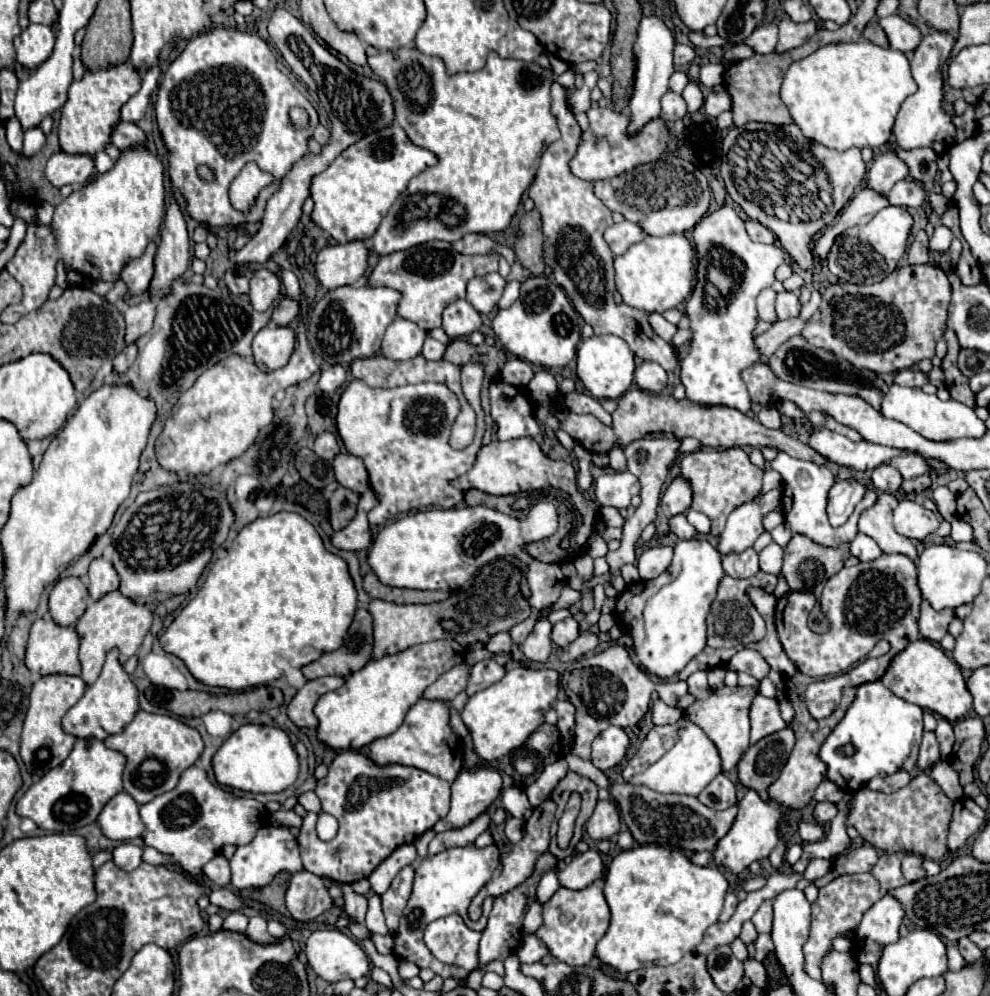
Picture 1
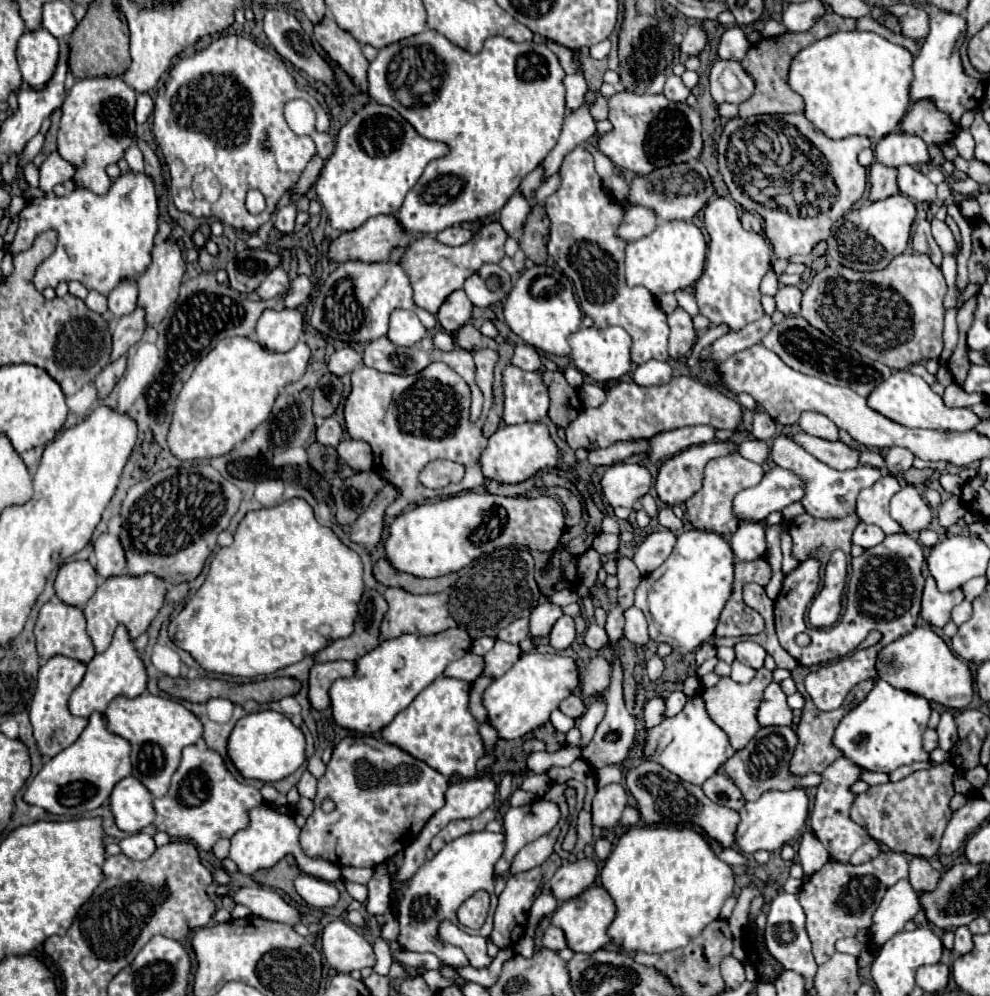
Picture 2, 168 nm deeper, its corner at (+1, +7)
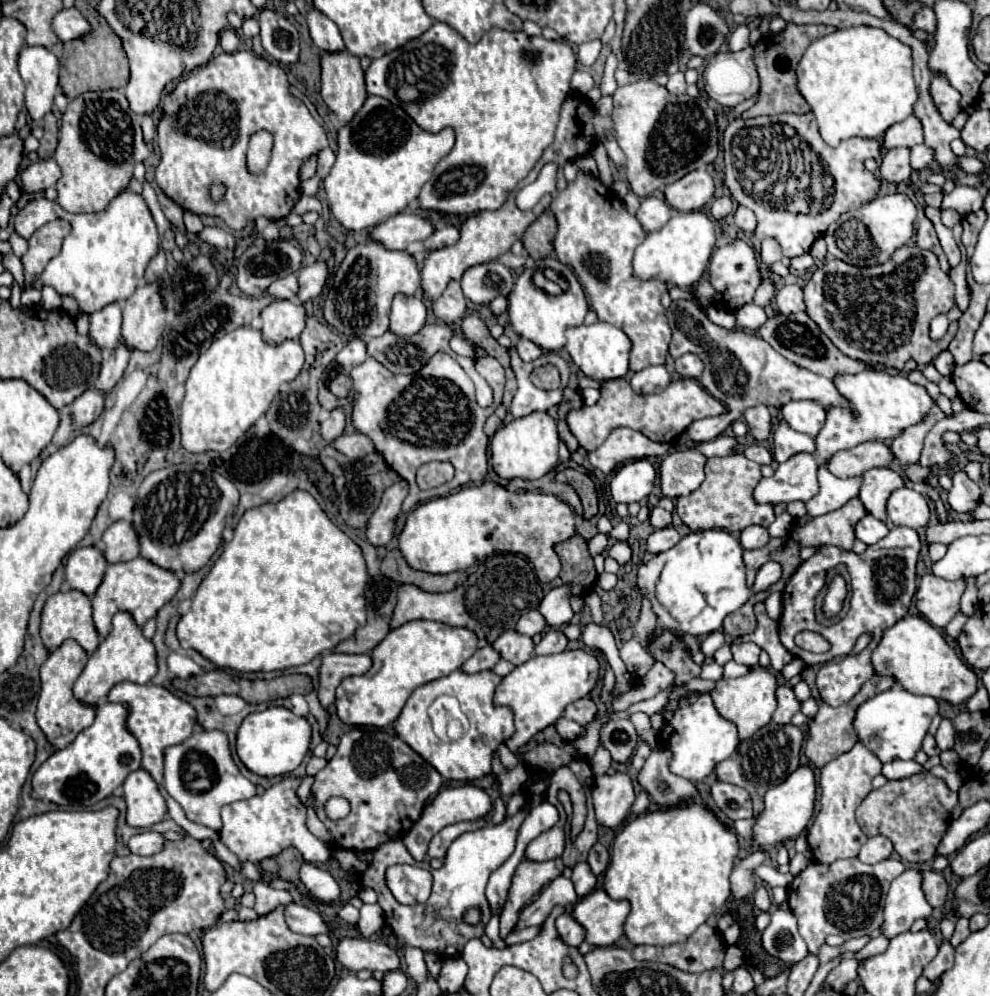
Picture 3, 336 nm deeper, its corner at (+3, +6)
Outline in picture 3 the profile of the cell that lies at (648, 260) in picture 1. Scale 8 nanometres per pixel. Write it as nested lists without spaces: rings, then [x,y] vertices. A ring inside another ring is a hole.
[[[690,212],[690,214],[674,214],[664,228],[650,232],[646,240],[634,252],[634,276],[640,280],[660,280],[670,286],[690,288],[694,286],[704,270],[708,268],[708,260],[714,248],[714,224],[704,212]]]

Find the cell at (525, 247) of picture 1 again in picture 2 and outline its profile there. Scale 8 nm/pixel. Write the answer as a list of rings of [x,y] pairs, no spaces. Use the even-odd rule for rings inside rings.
[[[534,205],[524,223],[520,247],[526,253],[526,257],[532,259],[536,265],[546,263],[548,259],[548,251],[546,251],[548,233],[550,233],[550,221],[546,215],[546,209],[542,205]]]

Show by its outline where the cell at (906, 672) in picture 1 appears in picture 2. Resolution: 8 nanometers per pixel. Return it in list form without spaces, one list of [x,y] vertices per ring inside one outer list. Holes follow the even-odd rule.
[[[924,625],[914,627],[904,637],[886,645],[878,653],[876,671],[878,677],[888,681],[892,687],[916,693],[920,697],[926,697],[928,701],[936,701],[950,709],[966,709],[974,695],[972,671],[968,663],[960,661],[944,643],[944,639]]]

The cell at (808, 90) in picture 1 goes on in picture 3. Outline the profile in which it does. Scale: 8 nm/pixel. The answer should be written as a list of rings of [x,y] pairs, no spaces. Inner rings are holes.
[[[870,26],[836,30],[812,42],[796,68],[796,76],[798,76],[798,90],[810,104],[818,122],[818,132],[828,146],[838,146],[842,140],[852,136],[860,138],[882,136],[890,126],[906,120],[912,114],[912,104],[918,98],[912,76],[910,46],[898,42],[896,38],[890,38],[884,30]]]

